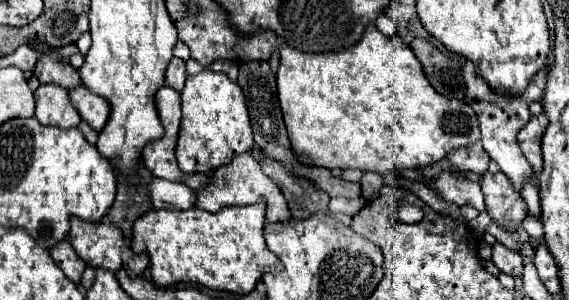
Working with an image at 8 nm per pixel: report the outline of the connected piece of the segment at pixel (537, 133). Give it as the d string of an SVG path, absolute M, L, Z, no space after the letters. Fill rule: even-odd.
M546 115L532 117L520 131L518 131L518 143L522 147L522 153L530 161L536 173L542 171L542 149L540 149L540 139L544 135L544 129L548 125Z

